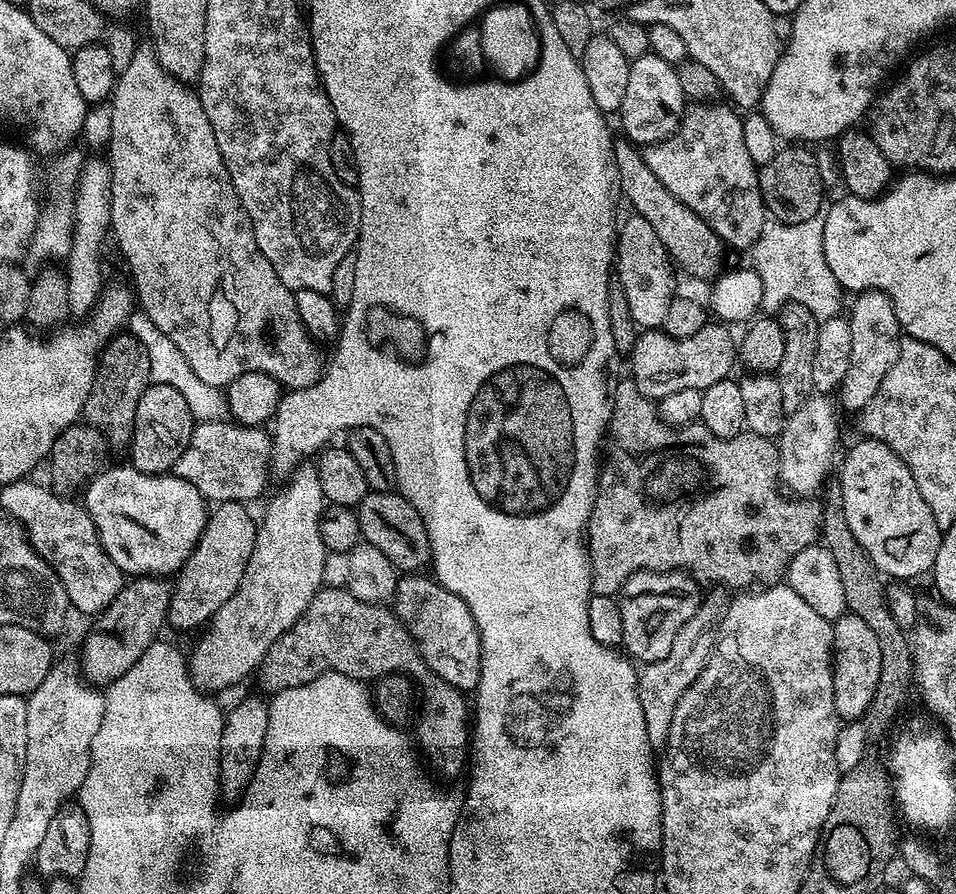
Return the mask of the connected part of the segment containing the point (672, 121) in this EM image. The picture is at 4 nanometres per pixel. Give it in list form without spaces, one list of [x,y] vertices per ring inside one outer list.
[[[651,54],[631,61],[630,79],[618,113],[627,139],[637,146],[656,144],[676,133],[685,111],[686,97],[674,65]]]

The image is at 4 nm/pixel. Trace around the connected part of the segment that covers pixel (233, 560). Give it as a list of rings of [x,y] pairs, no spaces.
[[[226,500],[215,505],[207,513],[204,532],[198,538],[190,558],[181,566],[168,597],[167,623],[176,628],[196,628],[207,625],[215,612],[238,590],[246,562],[256,541],[257,521],[247,512],[243,503]]]

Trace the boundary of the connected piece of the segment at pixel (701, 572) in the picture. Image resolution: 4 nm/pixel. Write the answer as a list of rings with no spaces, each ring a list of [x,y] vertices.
[[[624,378],[620,385],[611,389],[612,417],[608,419],[606,433],[606,451],[602,456],[602,463],[598,468],[596,481],[596,496],[592,499],[592,513],[588,519],[586,529],[586,547],[588,560],[592,563],[592,590],[597,596],[616,596],[621,584],[630,574],[641,570],[687,570],[697,577],[712,580],[717,585],[729,590],[747,589],[754,580],[757,585],[771,586],[787,573],[791,560],[800,550],[805,550],[811,544],[817,543],[820,538],[820,510],[812,498],[792,498],[787,500],[780,493],[778,483],[778,444],[775,439],[759,436],[745,430],[734,438],[718,438],[706,430],[706,426],[699,422],[672,427],[665,424],[658,413],[658,408],[648,397],[643,396],[636,388],[636,383],[630,378]]]

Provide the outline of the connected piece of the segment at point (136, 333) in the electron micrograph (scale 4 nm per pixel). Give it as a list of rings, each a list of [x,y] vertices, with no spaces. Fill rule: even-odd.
[[[133,311],[126,328],[146,350],[146,358],[150,358],[151,383],[174,386],[174,390],[178,390],[178,394],[186,398],[186,406],[190,406],[193,421],[222,420],[228,416],[228,397],[225,389],[210,386],[210,382],[202,382],[202,378],[198,378],[198,374],[190,370],[190,362],[182,358],[182,350],[178,350],[178,346],[174,346],[174,342],[170,342],[170,338],[166,338],[166,334],[162,334],[162,330],[158,330],[158,326],[154,326],[154,322],[150,322],[150,318],[144,315],[143,311]]]

